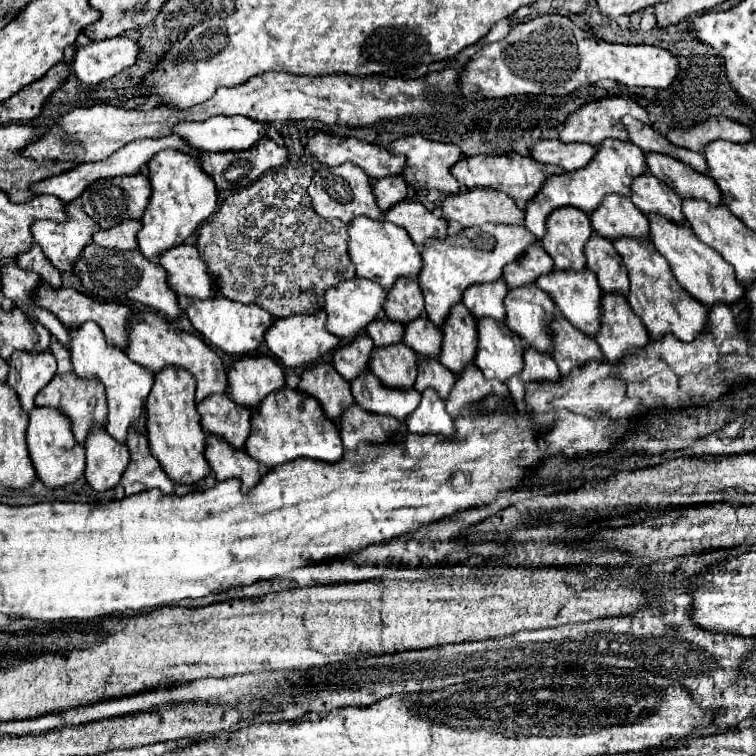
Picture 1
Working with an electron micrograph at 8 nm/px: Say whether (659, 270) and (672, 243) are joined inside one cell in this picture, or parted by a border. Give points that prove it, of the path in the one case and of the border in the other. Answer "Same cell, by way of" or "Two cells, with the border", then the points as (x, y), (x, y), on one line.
Two cells, with the border (652, 243), (656, 250), (666, 258), (672, 269), (672, 274), (682, 285), (682, 288), (685, 288), (686, 292), (690, 293), (690, 296)

